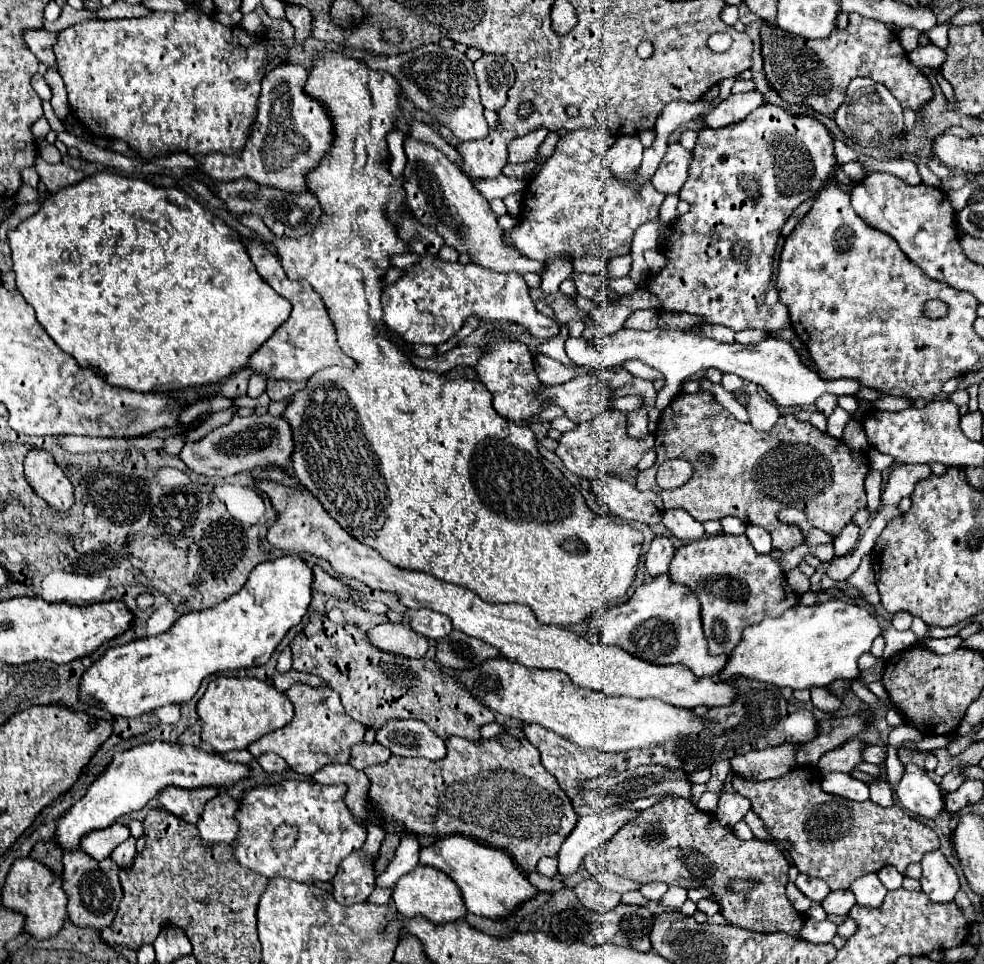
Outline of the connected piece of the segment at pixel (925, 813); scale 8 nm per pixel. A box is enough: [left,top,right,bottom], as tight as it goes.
[895,763,943,819]

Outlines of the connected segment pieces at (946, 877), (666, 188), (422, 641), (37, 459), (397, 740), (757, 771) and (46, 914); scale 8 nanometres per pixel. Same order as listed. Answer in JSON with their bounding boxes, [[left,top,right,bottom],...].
[[921,851,961,903],[651,143,691,195],[365,623,429,659],[25,449,73,511],[375,721,447,759],[731,745,797,781],[1,857,67,939]]

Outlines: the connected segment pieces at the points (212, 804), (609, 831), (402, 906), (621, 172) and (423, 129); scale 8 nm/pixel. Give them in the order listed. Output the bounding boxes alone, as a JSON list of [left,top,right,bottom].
[[197,791,239,843],[559,809,637,877],[393,865,467,923],[607,137,643,181],[407,121,463,165]]

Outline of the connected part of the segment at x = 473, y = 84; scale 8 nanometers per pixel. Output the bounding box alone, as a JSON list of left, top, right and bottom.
[361,43,489,141]

